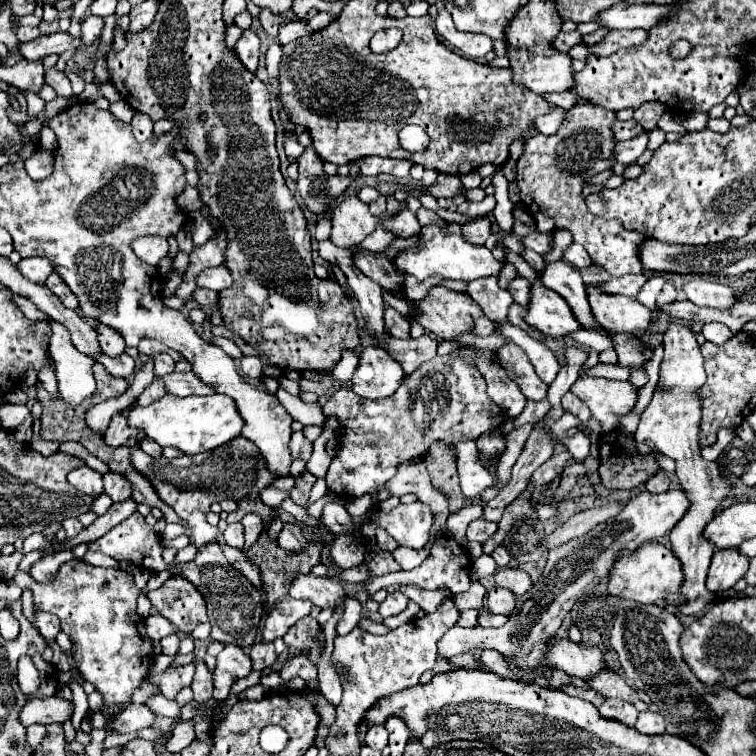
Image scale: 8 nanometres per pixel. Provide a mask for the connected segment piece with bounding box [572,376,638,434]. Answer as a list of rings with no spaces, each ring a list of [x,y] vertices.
[[[578,378],[572,392],[592,410],[592,416],[602,424],[600,434],[608,434],[620,426],[620,418],[638,402],[638,388],[630,382],[606,378]]]

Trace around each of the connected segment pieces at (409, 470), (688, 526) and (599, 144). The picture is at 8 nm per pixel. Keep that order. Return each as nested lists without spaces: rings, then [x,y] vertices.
[[[414,460],[414,462],[402,464],[398,468],[398,474],[384,486],[396,496],[416,494],[422,504],[430,506],[430,510],[434,514],[434,530],[430,530],[430,546],[434,544],[434,538],[440,538],[446,534],[446,520],[450,516],[448,498],[432,486],[424,460]]]
[[[672,324],[664,334],[664,360],[660,364],[660,378],[656,384],[654,398],[644,410],[640,426],[634,436],[638,446],[640,446],[640,438],[644,438],[658,452],[670,456],[676,462],[676,476],[686,496],[690,498],[690,508],[686,516],[670,532],[672,552],[680,560],[682,574],[684,574],[684,582],[680,588],[680,596],[684,598],[684,602],[678,606],[678,610],[680,614],[686,616],[694,616],[702,612],[708,604],[716,600],[716,596],[706,590],[706,574],[716,546],[712,542],[706,542],[706,538],[702,538],[702,528],[706,526],[706,522],[714,518],[714,512],[720,506],[720,502],[734,490],[734,486],[724,476],[720,476],[718,464],[706,462],[700,456],[698,430],[702,418],[702,400],[698,390],[706,382],[706,372],[702,362],[704,360],[700,354],[700,346],[694,334],[682,324]]]
[[[574,104],[564,114],[564,122],[558,132],[552,136],[536,134],[524,146],[524,154],[518,160],[516,168],[516,184],[520,188],[520,200],[536,222],[540,232],[552,230],[568,230],[574,242],[582,244],[590,258],[604,266],[608,274],[640,274],[642,264],[638,258],[638,246],[646,240],[646,236],[638,232],[624,230],[618,220],[604,220],[588,212],[586,202],[580,198],[582,180],[608,170],[614,166],[612,148],[614,138],[610,124],[616,120],[616,114],[596,106],[596,104]]]

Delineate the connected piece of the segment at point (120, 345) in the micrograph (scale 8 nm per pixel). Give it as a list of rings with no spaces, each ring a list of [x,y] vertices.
[[[96,324],[94,330],[98,334],[98,342],[100,342],[100,348],[104,354],[114,358],[124,352],[126,344],[122,342],[122,336],[116,330],[110,330],[110,326],[102,326],[102,324]]]

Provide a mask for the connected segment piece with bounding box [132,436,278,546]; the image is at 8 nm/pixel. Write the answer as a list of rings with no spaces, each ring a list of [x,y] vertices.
[[[244,436],[234,438],[234,442],[220,446],[218,450],[212,450],[210,454],[180,456],[174,460],[162,458],[162,466],[158,460],[150,458],[136,446],[132,448],[132,462],[134,462],[134,468],[154,484],[158,496],[184,522],[188,522],[196,546],[204,546],[208,542],[214,542],[214,538],[218,538],[218,528],[212,528],[206,522],[206,514],[212,502],[222,502],[228,498],[230,500],[246,498],[254,492],[260,492],[272,486],[272,482],[278,478],[276,474],[270,474],[270,470],[266,470],[266,462],[262,462],[260,450],[254,446],[254,442],[250,442]]]

